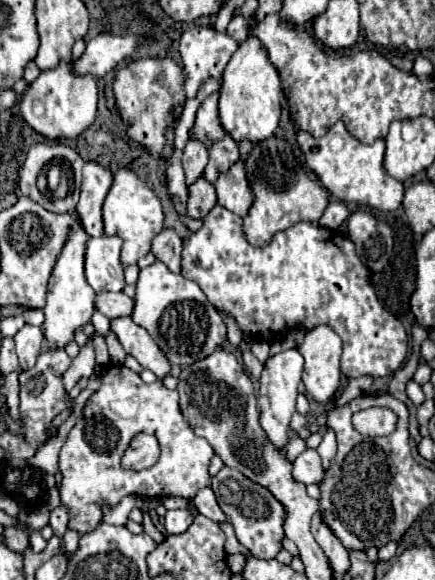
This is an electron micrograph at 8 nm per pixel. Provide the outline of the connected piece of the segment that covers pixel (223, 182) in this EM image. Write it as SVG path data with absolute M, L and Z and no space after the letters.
M237 160L227 172L219 176L215 182L217 190L217 204L227 208L229 212L237 216L247 216L253 196L251 196L251 186L247 184L247 176L243 172L243 160Z

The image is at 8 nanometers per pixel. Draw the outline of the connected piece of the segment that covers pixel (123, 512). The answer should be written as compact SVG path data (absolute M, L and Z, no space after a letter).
M125 496L115 508L105 510L103 520L107 524L113 524L113 526L125 526L127 520L129 520L129 512L133 508L143 508L143 498L139 498L139 496Z

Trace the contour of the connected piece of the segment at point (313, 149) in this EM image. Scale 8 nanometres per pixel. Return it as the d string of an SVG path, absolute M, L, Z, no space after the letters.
M335 122L321 138L313 138L309 132L303 130L297 130L295 138L305 156L307 168L317 174L319 182L323 184L323 188L329 190L329 194L333 194L345 204L357 202L363 206L373 206L383 212L399 208L405 188L401 182L387 176L383 170L385 154L383 140L375 140L373 144L361 144L347 132L343 122Z

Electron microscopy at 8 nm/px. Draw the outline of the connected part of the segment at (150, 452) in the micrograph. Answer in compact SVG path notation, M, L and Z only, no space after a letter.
M139 432L131 440L127 452L123 454L121 464L127 470L143 470L143 468L153 466L157 458L159 458L159 442L155 440L155 436Z

